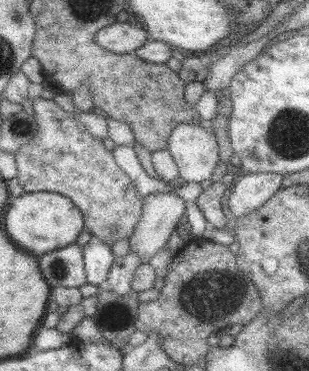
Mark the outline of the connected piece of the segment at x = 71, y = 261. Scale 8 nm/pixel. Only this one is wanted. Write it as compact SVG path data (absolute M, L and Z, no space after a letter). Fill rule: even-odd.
M78 243L68 244L37 258L40 258L44 278L52 288L80 288L87 284L83 248Z

